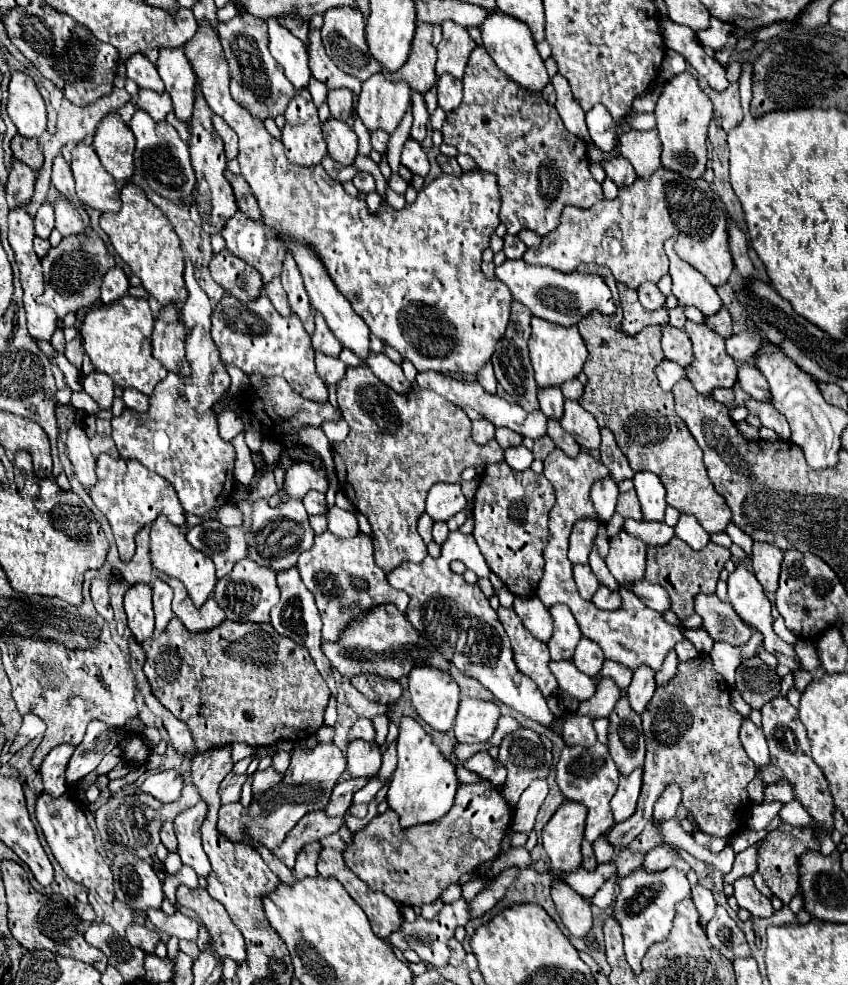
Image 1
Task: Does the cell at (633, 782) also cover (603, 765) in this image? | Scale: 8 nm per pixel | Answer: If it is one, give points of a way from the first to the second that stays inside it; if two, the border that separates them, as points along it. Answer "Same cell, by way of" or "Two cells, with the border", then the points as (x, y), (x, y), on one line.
Two cells, with the border (615, 823), (613, 813), (611, 810), (611, 800), (612, 797), (614, 797), (614, 795), (616, 794), (621, 774)

